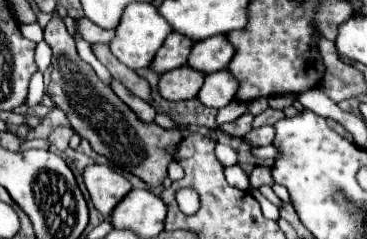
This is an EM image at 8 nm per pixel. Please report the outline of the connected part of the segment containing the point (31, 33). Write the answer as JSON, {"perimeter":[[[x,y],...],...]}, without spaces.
{"perimeter":[[[38,23],[20,24],[19,29],[24,37],[34,41],[35,43],[39,43],[44,39],[43,29]]]}

